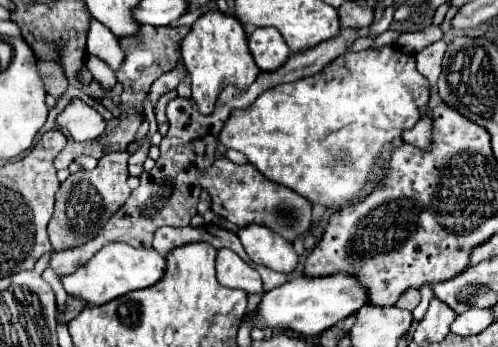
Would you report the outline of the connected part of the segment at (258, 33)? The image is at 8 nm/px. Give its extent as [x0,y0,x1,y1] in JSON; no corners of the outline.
[248,28,290,72]

